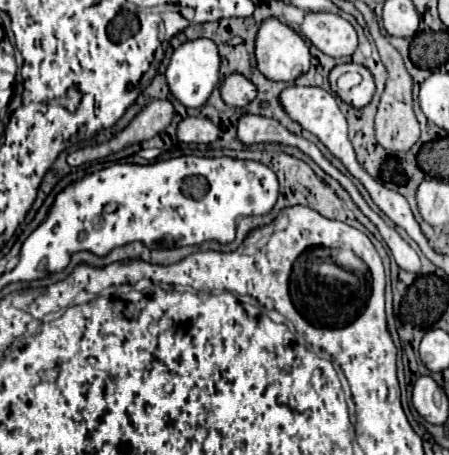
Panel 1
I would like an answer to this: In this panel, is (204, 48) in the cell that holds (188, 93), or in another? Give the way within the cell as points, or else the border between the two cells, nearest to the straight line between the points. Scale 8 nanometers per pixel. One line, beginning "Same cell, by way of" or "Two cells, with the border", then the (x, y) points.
Same cell, by way of (195, 70)

